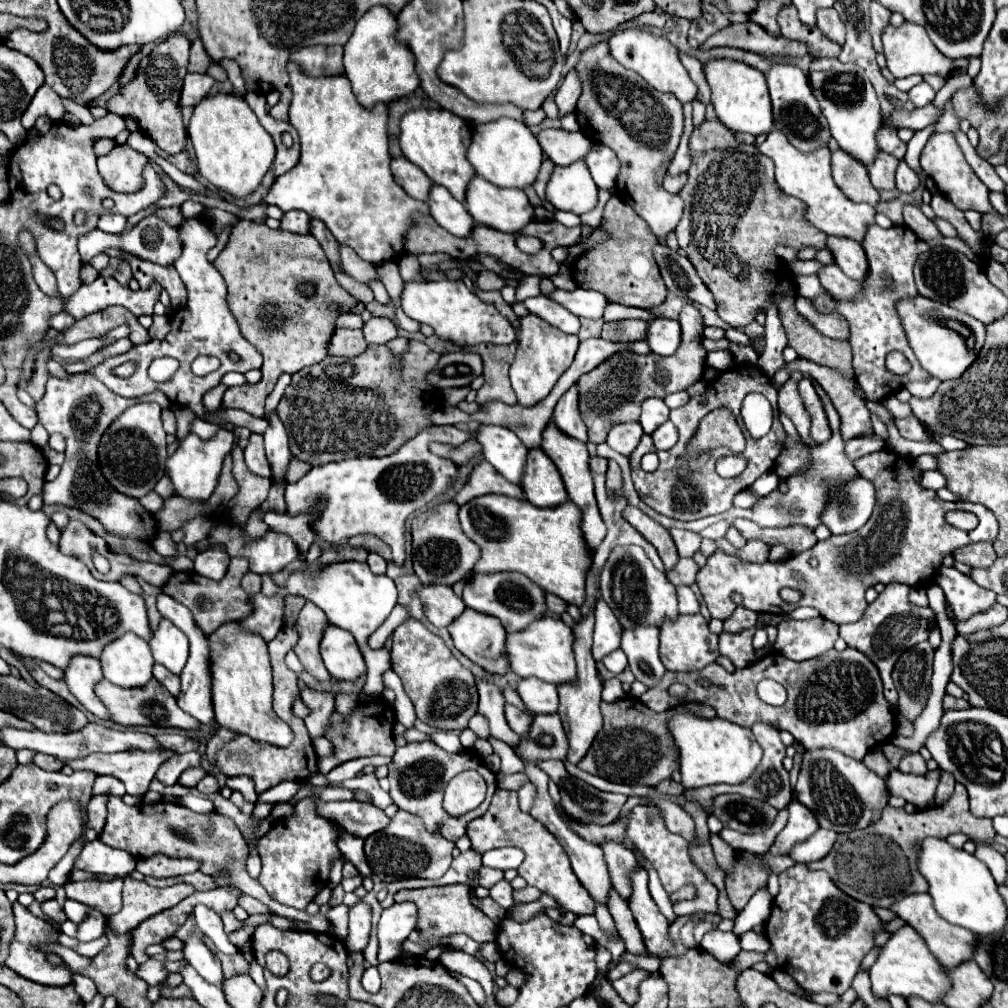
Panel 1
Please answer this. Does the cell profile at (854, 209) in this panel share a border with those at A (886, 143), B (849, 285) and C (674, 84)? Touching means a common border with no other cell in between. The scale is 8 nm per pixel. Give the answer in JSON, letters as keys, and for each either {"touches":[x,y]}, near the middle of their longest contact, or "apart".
{"A":"apart","B":"apart","C":"apart"}

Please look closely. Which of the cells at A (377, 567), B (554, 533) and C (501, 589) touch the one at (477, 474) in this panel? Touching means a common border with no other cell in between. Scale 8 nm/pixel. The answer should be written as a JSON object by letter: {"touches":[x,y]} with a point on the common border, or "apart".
{"A":"apart","B":{"touches":[492,493]},"C":"apart"}

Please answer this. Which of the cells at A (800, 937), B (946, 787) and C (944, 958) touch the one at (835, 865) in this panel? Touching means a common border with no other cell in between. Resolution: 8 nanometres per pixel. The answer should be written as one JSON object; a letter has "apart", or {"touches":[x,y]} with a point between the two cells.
{"A":{"touches":[837,886]},"B":{"touches":[949,798]},"C":{"touches":[907,895]}}

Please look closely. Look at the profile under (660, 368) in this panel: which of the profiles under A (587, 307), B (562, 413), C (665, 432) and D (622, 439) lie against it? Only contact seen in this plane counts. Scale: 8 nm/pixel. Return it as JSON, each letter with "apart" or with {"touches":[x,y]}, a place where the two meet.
{"A":"apart","B":{"touches":[579,413]},"C":"apart","D":{"touches":[620,423]}}

